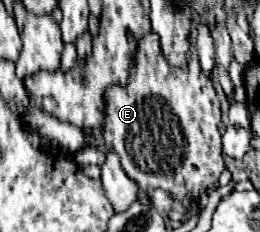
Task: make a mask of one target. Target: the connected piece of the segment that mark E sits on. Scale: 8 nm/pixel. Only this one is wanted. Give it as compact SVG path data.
M156 32L138 42L128 84L106 88L102 140L120 156L124 172L142 190L160 188L184 206L184 212L194 212L202 210L202 190L218 182L226 166L218 130L220 100L212 80L200 68L194 34L188 44L186 66L174 68L168 64Z

